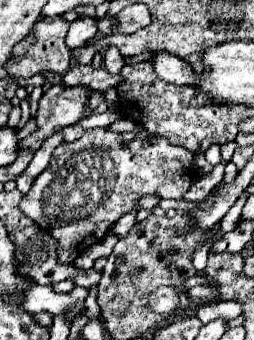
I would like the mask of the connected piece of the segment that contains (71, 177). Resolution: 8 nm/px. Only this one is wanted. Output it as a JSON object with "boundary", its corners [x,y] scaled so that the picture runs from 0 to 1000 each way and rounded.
{"boundary":[[[346,379],[307,415],[228,426],[205,450],[197,485],[134,526],[126,556],[79,591],[79,621],[228,709],[220,762],[244,779],[283,774],[307,756],[307,726],[339,709],[409,703],[449,656],[535,609],[551,579],[622,574],[638,585],[717,585],[772,526],[764,456],[724,432],[693,432],[614,397],[598,409],[520,409],[512,421],[480,421],[465,409],[472,391],[441,391],[425,379]]]}

